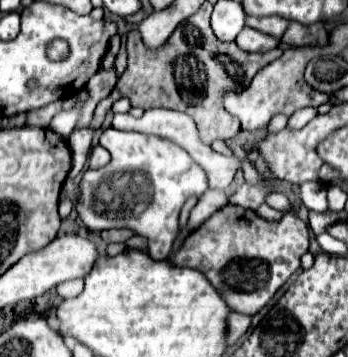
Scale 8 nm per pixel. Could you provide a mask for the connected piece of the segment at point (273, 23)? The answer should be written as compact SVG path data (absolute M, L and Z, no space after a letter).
M246 16L246 24L250 28L256 28L264 34L270 34L270 36L276 36L280 38L288 26L288 20L280 18L280 16L266 16L266 18L254 18L254 16Z

